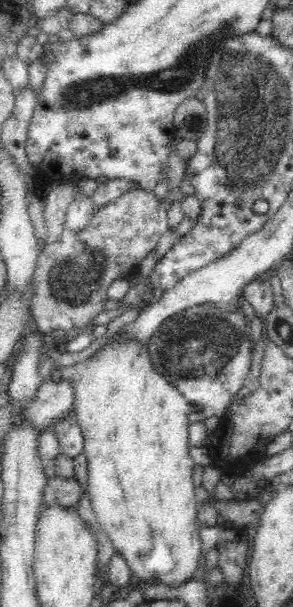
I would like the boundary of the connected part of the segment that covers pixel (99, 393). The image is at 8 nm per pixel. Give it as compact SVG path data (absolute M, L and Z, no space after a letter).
M120 333L109 339L104 347L101 347L90 358L85 359L73 366L65 366L57 370L62 377L68 379L72 383L74 389L74 402L72 409L76 413L76 418L79 422L84 437L84 450L88 463L88 479L87 488L90 497L92 509L96 514L96 520L100 523L102 533L113 544L115 551L119 552L129 568L131 573L139 577L141 582L147 579L158 579L163 586L180 586L187 580L191 580L194 571L197 569L199 557L201 555L201 537L199 536L199 527L201 526L197 519L197 503L195 502L195 485L192 479L194 468L197 466L191 456L189 456L188 435L189 435L189 418L187 418L189 410L189 402L181 395L179 390L176 390L171 383L167 382L155 368L151 362L151 356L148 353L146 342L138 343L133 339L124 339L120 337Z

